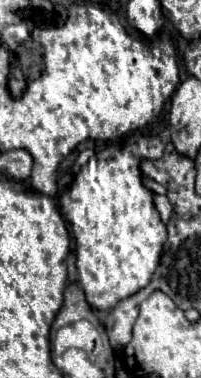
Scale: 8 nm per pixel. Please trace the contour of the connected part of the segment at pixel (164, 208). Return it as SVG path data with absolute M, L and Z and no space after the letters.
M155 194L155 196L153 196L153 200L155 200L155 206L157 206L159 214L161 214L161 220L163 220L163 222L169 222L171 212L173 212L173 206L171 206L171 202L167 200L167 196Z

